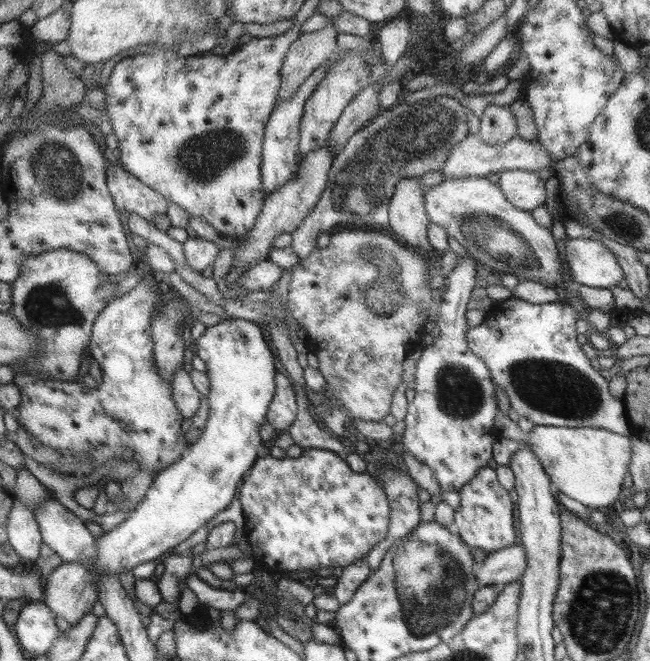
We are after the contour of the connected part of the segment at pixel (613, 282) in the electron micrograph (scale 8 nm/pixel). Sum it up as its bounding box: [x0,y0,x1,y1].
[566,235,624,288]

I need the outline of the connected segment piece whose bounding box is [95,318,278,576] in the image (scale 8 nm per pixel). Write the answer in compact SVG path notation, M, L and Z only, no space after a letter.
M227 318L215 326L208 327L197 341L197 356L205 362L205 373L211 382L207 397L210 413L206 427L203 428L204 432L194 444L190 444L183 451L180 460L154 476L153 484L146 491L144 498L136 508L128 510L126 519L96 540L97 572L105 570L107 574L118 576L120 572L132 570L139 564L154 560L186 541L218 512L228 508L244 476L254 466L256 459L260 458L258 449L263 442L260 428L266 423L270 402L274 400L275 374L278 373L274 355L262 333L262 326L250 320Z

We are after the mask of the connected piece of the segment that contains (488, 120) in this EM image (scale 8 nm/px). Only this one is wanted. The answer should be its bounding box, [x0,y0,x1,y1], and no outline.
[478,104,517,146]

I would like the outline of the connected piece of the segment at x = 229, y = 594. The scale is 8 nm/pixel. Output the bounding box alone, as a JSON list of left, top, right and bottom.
[184,575,248,611]

